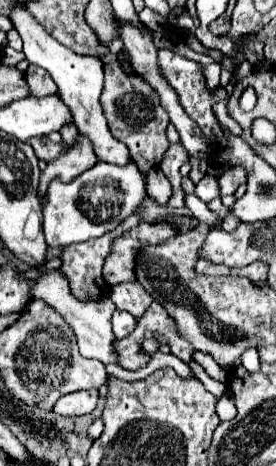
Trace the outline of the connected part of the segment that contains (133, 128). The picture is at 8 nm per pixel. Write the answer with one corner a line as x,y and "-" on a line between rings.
108,54
102,56
104,62
104,90
102,90
102,108
104,116
108,120
108,126
112,130
112,136
120,142
124,142
138,164
142,172
148,172
150,168
158,166
166,148
168,148
168,138
166,138
166,126
168,126
168,114
160,106
160,100
154,90
126,90
126,88
116,88
116,68
108,68

